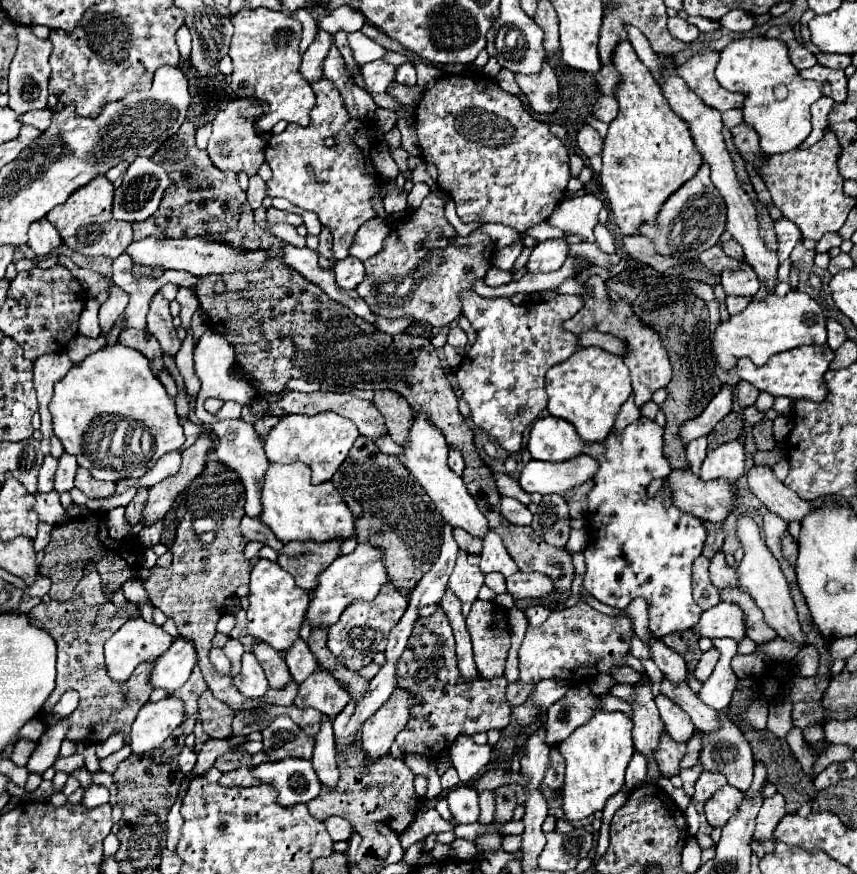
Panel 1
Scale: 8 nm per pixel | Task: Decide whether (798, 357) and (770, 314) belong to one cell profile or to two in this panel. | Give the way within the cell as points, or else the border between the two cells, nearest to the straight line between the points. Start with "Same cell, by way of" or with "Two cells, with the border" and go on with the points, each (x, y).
Two cells, with the border (736, 366), (742, 357), (748, 357), (757, 366), (762, 366), (773, 354), (792, 350), (797, 346), (823, 345), (827, 343)

